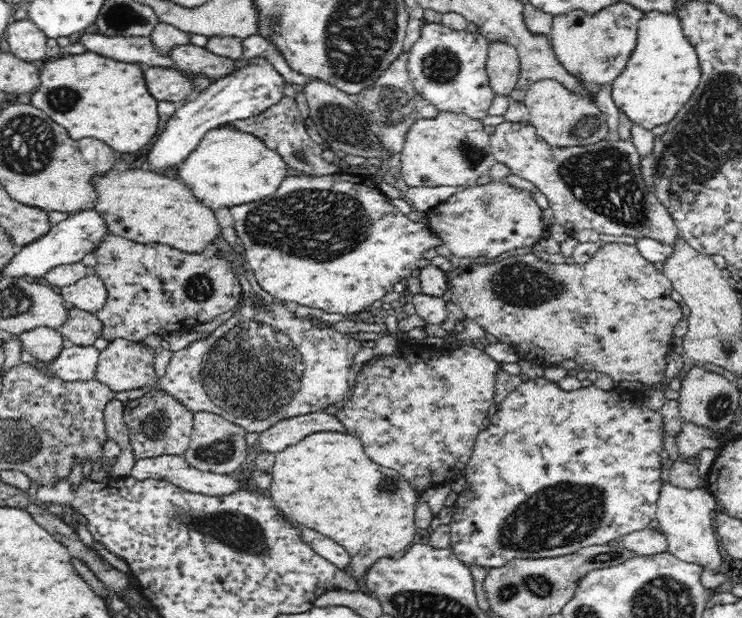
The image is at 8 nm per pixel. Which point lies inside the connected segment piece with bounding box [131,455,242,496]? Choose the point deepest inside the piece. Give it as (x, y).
(175, 469)

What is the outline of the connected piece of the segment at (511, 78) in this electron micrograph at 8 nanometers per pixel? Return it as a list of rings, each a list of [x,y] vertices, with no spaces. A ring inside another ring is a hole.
[[[489,42],[487,53],[488,79],[497,94],[510,94],[519,79],[519,58],[514,46]]]

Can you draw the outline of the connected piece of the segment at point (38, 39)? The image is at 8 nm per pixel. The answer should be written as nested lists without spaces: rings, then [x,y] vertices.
[[[12,20],[6,32],[8,50],[20,60],[35,63],[48,59],[45,49],[49,39],[34,23],[29,20]]]

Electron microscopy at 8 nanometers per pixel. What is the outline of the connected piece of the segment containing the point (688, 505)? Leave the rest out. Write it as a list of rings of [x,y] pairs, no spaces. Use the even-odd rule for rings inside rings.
[[[671,482],[662,486],[656,504],[658,524],[667,540],[667,547],[670,554],[678,560],[688,564],[697,564],[703,569],[720,573],[722,568],[722,554],[718,539],[714,534],[712,525],[712,510],[716,510],[715,498],[706,490],[688,489],[684,490]]]

